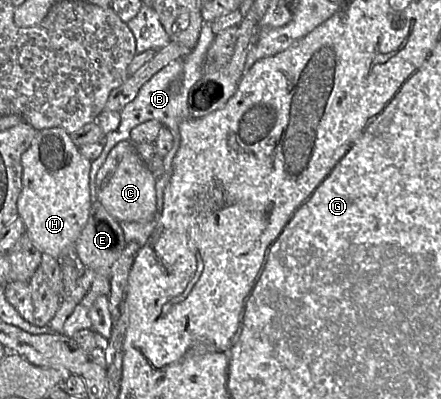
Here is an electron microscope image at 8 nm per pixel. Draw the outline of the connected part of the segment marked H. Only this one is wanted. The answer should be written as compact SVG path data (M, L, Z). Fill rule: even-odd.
M61 127L39 130L30 147L21 156L22 190L17 201L17 209L19 217L23 220L25 233L41 253L47 253L57 260L71 260L81 272L85 267L77 257L75 242L88 221L91 209L91 162L81 155L70 135Z

